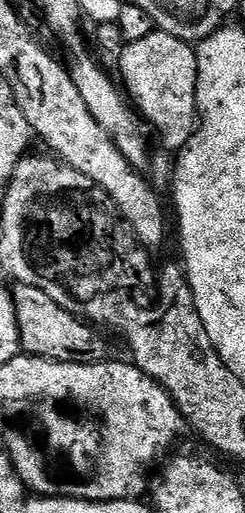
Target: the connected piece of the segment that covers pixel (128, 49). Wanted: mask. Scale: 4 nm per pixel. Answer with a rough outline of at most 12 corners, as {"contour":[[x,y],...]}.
{"contour":[[153,32],[120,51],[143,121],[183,150],[198,129],[195,49]]}

